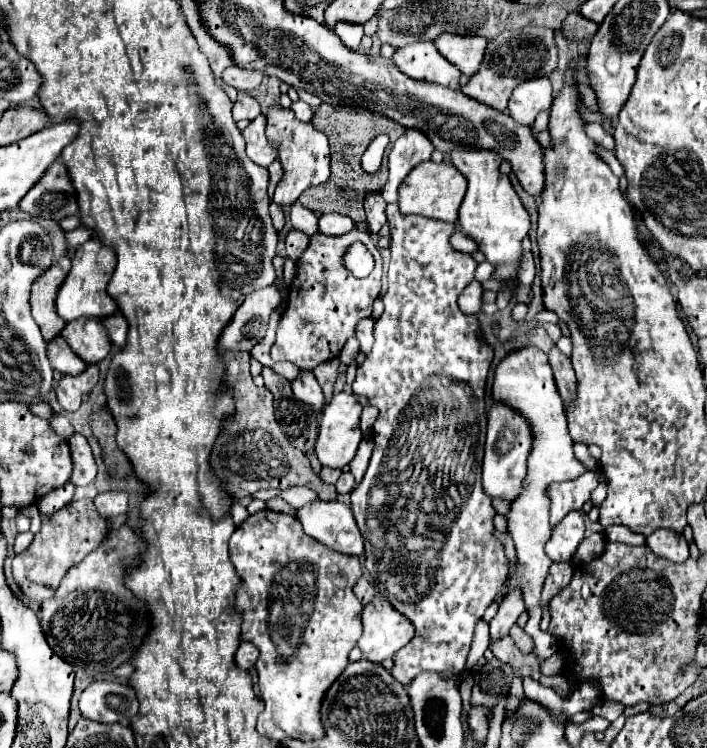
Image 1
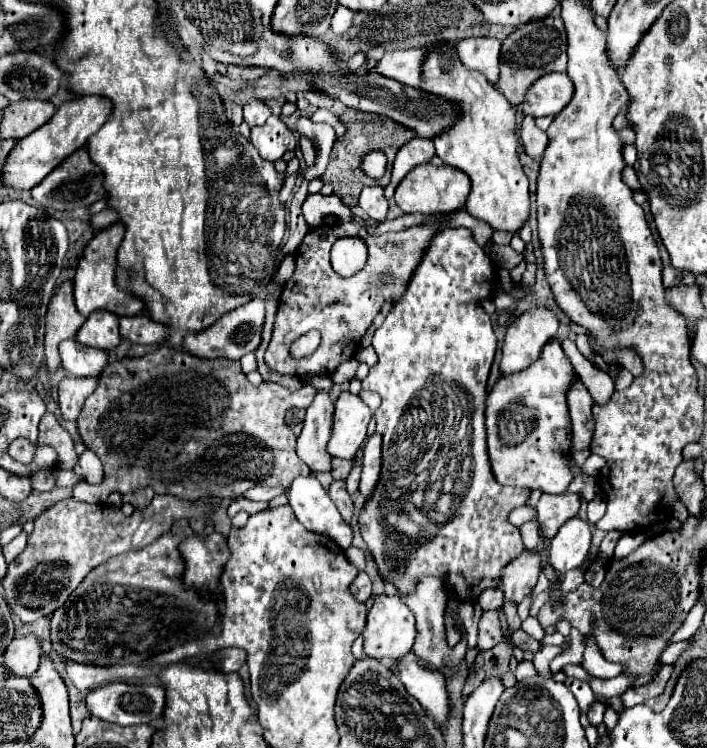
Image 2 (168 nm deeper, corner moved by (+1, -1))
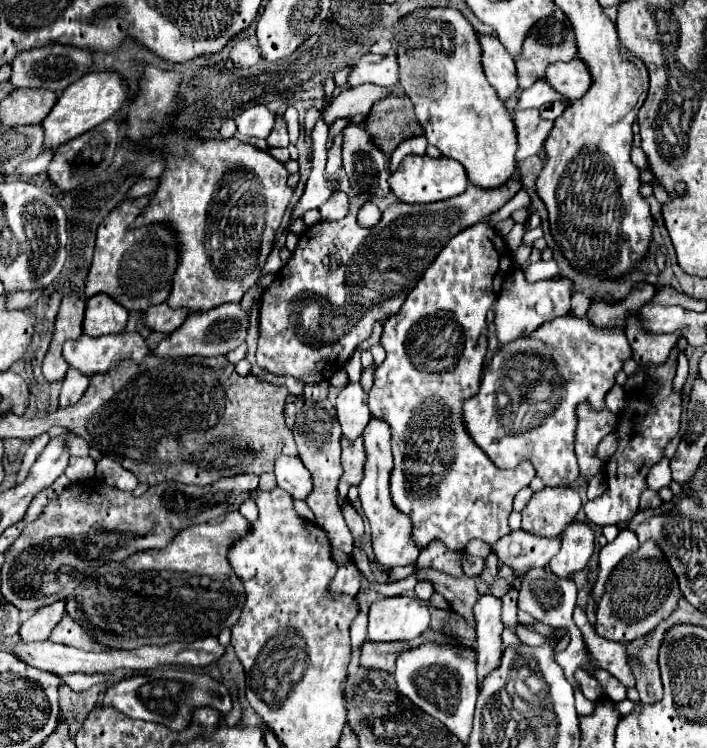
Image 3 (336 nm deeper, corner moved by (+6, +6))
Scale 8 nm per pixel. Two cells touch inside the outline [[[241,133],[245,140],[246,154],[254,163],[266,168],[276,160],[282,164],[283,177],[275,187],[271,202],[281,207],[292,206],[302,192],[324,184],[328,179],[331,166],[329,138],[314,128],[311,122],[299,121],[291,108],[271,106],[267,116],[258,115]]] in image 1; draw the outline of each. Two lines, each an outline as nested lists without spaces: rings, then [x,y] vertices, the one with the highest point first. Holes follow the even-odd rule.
[[[279,105],[268,109],[266,135],[279,152],[279,163],[283,167],[283,177],[275,187],[271,202],[281,207],[292,206],[299,200],[301,193],[312,186],[324,184],[328,179],[331,166],[329,138],[325,133],[314,128],[311,122],[299,121],[294,111]]]
[[[258,115],[241,133],[245,140],[245,151],[254,163],[269,167],[279,160],[279,152],[266,135],[267,116]]]

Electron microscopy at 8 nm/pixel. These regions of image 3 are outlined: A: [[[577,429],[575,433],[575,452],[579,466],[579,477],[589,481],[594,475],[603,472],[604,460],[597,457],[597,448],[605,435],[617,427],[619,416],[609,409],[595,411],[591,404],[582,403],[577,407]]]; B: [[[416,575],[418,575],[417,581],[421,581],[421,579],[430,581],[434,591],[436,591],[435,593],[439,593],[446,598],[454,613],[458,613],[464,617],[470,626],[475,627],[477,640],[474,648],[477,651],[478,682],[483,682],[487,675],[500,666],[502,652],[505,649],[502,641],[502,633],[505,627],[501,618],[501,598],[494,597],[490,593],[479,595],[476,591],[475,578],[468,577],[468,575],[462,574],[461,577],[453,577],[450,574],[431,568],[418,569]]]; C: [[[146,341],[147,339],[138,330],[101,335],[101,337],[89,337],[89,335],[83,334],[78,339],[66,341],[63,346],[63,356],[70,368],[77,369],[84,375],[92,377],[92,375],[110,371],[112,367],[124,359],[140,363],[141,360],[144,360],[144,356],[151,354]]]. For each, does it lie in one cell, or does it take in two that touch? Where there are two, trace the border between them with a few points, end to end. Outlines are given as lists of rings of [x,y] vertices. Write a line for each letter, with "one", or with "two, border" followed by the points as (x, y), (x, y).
A: one
B: two, border (479, 595), (472, 608), (474, 626)
C: one

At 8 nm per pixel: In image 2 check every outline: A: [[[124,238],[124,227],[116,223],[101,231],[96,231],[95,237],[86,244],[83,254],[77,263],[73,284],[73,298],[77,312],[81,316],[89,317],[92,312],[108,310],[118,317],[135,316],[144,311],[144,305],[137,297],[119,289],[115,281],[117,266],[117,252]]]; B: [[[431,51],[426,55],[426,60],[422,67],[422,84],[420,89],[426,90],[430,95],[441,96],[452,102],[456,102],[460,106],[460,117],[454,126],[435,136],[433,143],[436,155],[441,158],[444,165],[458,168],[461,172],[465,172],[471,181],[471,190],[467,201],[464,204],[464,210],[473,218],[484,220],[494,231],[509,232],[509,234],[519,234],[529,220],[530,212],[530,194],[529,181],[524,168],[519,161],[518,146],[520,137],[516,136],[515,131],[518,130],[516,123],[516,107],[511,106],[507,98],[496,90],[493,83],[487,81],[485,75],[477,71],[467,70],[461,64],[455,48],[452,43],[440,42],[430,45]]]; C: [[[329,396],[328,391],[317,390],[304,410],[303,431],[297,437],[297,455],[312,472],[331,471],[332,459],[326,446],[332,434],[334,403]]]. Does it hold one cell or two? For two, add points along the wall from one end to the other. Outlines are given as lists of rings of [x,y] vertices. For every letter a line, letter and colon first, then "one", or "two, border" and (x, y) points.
A: one
B: one
C: one

